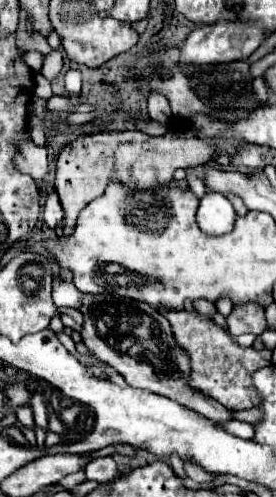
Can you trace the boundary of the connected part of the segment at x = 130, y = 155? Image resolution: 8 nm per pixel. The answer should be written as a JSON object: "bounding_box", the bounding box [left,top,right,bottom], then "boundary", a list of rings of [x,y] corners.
{"bounding_box":[55,130,215,236],"boundary":[[[137,130],[79,136],[71,144],[67,144],[57,158],[55,188],[65,210],[65,220],[59,232],[63,236],[73,232],[79,212],[91,200],[95,200],[105,192],[109,180],[125,182],[125,186],[129,188],[163,186],[173,180],[173,172],[177,168],[193,168],[205,164],[211,160],[213,152],[215,152],[215,144],[209,144],[207,140],[199,140],[189,130],[169,130],[167,134],[157,138]]]}

